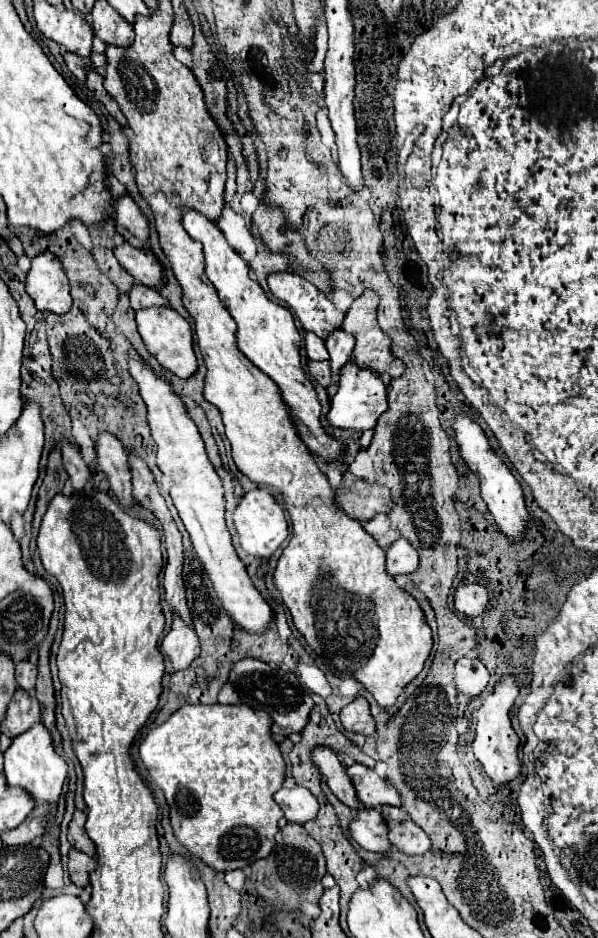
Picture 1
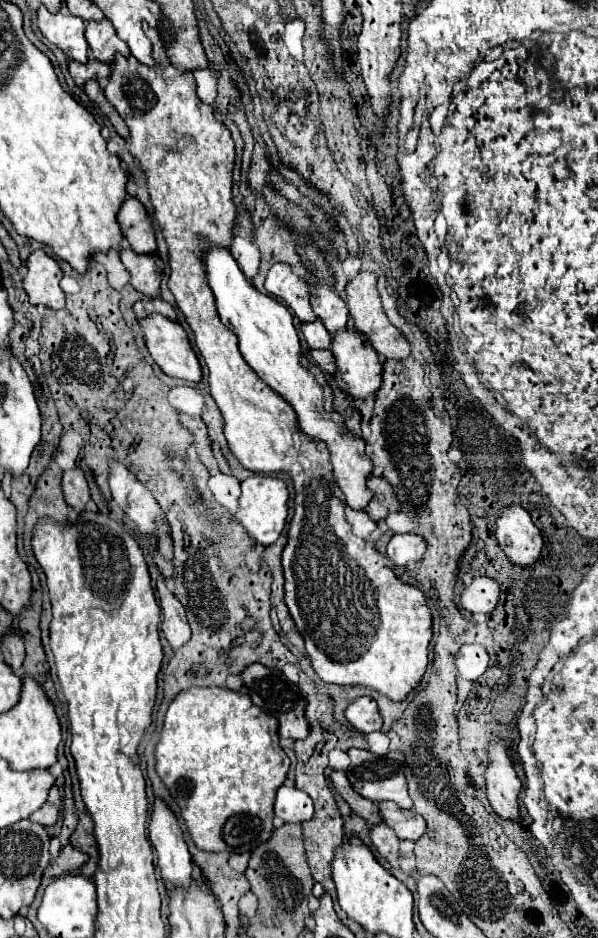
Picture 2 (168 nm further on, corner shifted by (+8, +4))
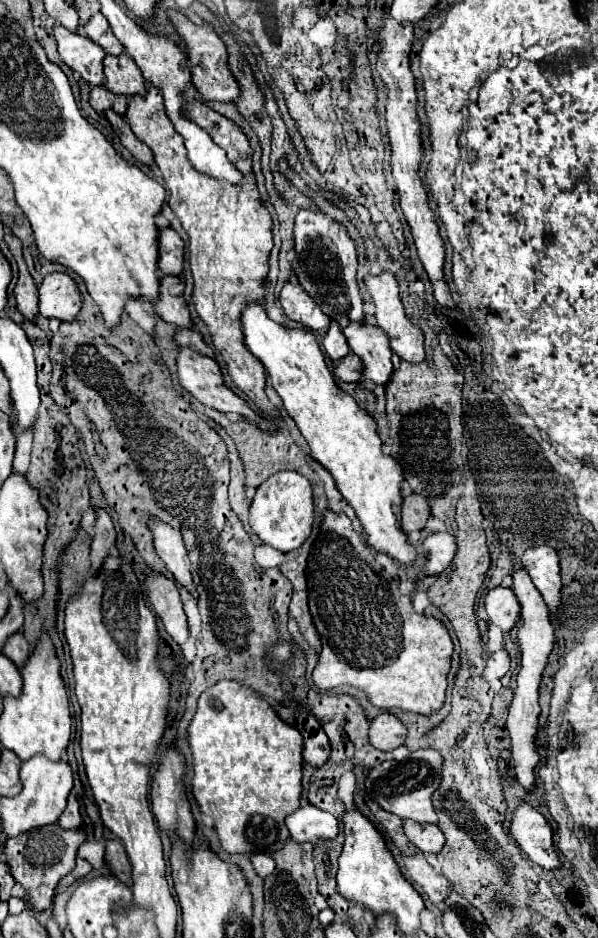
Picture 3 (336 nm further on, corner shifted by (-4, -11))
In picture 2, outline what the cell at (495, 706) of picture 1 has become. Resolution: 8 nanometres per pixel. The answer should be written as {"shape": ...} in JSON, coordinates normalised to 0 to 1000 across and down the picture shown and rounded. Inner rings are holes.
{"shape":[[[823,788],[816,796],[816,807],[819,807],[819,816],[813,820],[813,843],[816,843],[819,858],[833,871],[870,877],[873,869],[870,869],[866,848],[873,835],[836,788]]]}

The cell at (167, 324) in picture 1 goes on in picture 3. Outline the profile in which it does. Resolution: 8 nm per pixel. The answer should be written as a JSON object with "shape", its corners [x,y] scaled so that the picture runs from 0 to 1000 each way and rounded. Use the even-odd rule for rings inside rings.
{"shape":[[[298,371],[298,380],[294,380],[294,390],[298,390],[298,405],[301,405],[301,412],[311,416],[311,418],[318,418],[331,429],[338,429],[341,433],[351,433],[351,435],[358,435],[358,437],[365,437],[365,439],[375,439],[375,441],[388,441],[388,439],[395,439],[395,441],[401,441],[401,443],[411,443],[411,446],[421,446],[421,448],[428,448],[431,452],[435,452],[435,456],[441,456],[441,458],[458,458],[458,454],[452,452],[452,450],[438,450],[438,448],[431,448],[431,443],[428,443],[428,439],[401,424],[401,422],[395,422],[385,414],[378,414],[378,409],[375,409],[375,405],[371,405],[371,397],[368,397],[368,390],[361,388],[361,384],[358,382],[351,382],[351,380],[338,380],[338,377],[331,377],[331,375],[324,375],[324,373],[318,373],[318,371]]]}

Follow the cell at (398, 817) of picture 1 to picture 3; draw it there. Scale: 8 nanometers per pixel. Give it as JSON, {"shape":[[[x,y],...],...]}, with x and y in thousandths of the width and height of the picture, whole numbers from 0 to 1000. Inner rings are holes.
{"shape":[[[676,874],[676,889],[706,908],[732,910],[742,902],[742,889],[729,878],[699,878],[692,874]]]}

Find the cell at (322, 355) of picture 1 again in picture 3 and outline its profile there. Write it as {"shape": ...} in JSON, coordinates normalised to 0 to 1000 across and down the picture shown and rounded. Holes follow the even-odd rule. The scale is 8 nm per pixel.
{"shape":[[[555,341],[555,345],[552,345],[548,354],[545,354],[542,362],[538,362],[538,369],[542,369],[545,377],[548,377],[559,386],[562,386],[562,384],[569,384],[569,382],[575,382],[575,380],[585,375],[582,367],[579,367],[579,360],[575,360],[575,356],[572,356],[569,348],[565,348],[565,345],[559,345],[559,341]]]}

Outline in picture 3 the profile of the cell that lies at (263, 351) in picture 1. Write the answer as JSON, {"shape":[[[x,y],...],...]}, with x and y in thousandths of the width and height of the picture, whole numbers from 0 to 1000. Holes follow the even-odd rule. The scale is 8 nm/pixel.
{"shape":[[[411,322],[405,330],[405,354],[411,371],[441,388],[455,414],[472,424],[482,443],[495,450],[515,471],[522,488],[559,507],[565,522],[592,542],[615,571],[615,580],[676,601],[686,601],[696,595],[696,586],[679,578],[679,571],[669,565],[672,499],[656,486],[639,482],[625,448],[589,422],[562,412],[522,354],[478,350],[458,343],[431,322]]]}

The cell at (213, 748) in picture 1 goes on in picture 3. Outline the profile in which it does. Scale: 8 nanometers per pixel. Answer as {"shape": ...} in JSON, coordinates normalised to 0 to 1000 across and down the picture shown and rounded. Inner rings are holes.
{"shape":[[[371,725],[338,738],[331,757],[314,772],[311,783],[321,802],[318,840],[338,868],[358,870],[358,883],[368,902],[381,910],[435,910],[462,908],[482,893],[475,872],[498,864],[505,846],[505,785],[495,776],[465,768],[448,748],[398,727]]]}

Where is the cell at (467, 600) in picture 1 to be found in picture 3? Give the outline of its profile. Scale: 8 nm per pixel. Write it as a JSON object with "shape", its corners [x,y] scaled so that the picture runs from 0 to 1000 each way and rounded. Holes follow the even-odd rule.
{"shape":[[[826,627],[813,633],[813,652],[823,665],[836,667],[843,674],[856,672],[866,657],[870,657],[870,644],[856,631],[856,627]]]}

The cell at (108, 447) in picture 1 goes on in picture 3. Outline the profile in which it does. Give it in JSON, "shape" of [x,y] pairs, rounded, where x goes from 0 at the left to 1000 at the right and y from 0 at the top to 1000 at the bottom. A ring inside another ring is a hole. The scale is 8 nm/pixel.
{"shape":[[[251,552],[247,563],[251,563],[254,574],[258,574],[258,584],[261,584],[264,593],[274,597],[278,606],[291,612],[294,620],[304,623],[311,629],[318,629],[321,635],[328,638],[324,620],[318,614],[318,599],[311,595],[304,569],[294,563],[288,563],[284,559],[261,554],[261,552]]]}

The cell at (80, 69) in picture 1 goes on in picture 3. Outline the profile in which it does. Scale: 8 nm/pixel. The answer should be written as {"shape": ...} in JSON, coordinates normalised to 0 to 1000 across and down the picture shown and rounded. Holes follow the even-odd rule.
{"shape":[[[161,92],[151,96],[151,113],[161,119],[174,119],[181,115],[187,115],[187,100],[184,96],[177,96],[174,92]]]}

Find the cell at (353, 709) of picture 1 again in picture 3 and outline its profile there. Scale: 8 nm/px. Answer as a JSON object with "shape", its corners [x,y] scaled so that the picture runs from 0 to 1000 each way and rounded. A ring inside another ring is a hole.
{"shape":[[[639,759],[619,768],[619,793],[632,800],[659,800],[679,789],[676,772],[652,759]]]}

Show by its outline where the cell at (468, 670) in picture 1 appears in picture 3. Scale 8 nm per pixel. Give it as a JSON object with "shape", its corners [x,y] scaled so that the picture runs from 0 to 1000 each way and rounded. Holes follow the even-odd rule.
{"shape":[[[833,693],[826,695],[816,704],[813,704],[813,712],[806,716],[806,725],[809,727],[823,727],[823,725],[836,725],[853,712],[853,699],[846,693]]]}

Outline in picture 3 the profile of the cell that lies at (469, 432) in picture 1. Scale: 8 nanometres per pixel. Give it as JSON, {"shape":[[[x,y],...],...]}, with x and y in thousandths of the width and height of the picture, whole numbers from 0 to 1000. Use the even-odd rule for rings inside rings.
{"shape":[[[890,582],[873,593],[873,606],[890,616],[890,623],[900,627],[913,640],[920,652],[936,644],[936,603],[933,591],[920,582]]]}

